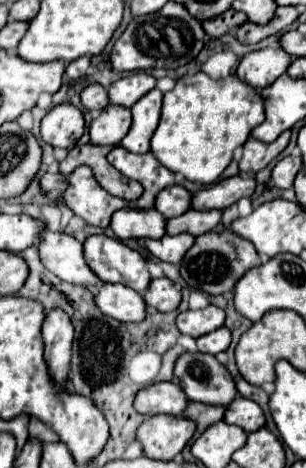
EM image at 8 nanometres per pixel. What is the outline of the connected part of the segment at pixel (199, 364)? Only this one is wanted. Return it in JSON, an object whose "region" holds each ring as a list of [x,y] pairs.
{"region":[[[182,354],[176,362],[174,374],[174,380],[194,402],[228,406],[232,400],[240,396],[228,368],[220,364],[212,354]]]}

